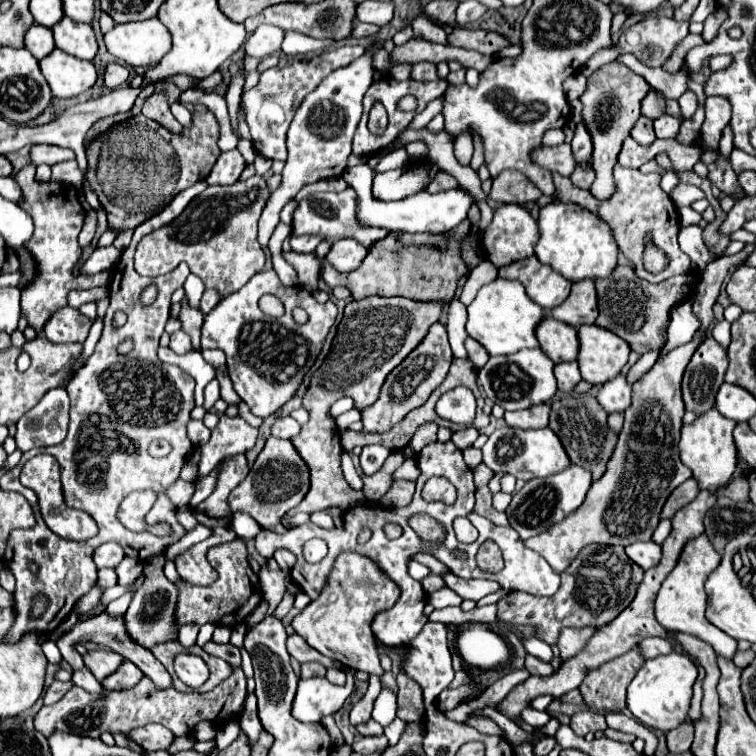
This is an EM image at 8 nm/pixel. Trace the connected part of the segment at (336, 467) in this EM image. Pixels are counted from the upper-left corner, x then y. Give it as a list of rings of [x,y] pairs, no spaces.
[[[373,295],[365,301],[349,301],[345,315],[337,327],[333,349],[325,363],[315,371],[311,387],[303,397],[303,407],[309,411],[309,423],[301,427],[301,433],[291,439],[299,455],[305,459],[311,471],[311,489],[305,499],[297,505],[297,511],[323,511],[327,507],[349,509],[365,503],[363,491],[355,491],[343,477],[341,471],[341,438],[335,420],[329,415],[331,405],[349,395],[355,399],[355,407],[363,409],[377,401],[379,389],[385,377],[415,349],[427,335],[429,327],[439,321],[445,303],[433,301],[411,301],[403,297],[381,297]]]

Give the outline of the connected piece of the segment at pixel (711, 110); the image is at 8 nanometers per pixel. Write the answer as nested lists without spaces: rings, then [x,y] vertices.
[[[707,97],[705,101],[705,123],[701,127],[701,135],[707,145],[717,147],[723,127],[731,119],[731,103],[727,97]]]

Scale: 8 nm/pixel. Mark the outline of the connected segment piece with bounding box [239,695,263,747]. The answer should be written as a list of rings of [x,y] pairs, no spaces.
[[[247,695],[247,705],[245,705],[245,711],[243,711],[239,723],[241,723],[241,731],[249,739],[249,745],[253,747],[255,739],[263,731],[263,725],[259,723],[259,715],[257,715],[257,699],[255,699],[255,695]]]

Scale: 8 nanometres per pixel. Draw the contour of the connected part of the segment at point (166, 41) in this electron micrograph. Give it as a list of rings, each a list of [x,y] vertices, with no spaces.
[[[159,19],[123,23],[105,33],[105,45],[131,67],[153,67],[171,51],[171,33]]]

